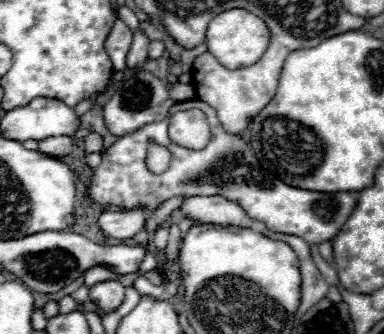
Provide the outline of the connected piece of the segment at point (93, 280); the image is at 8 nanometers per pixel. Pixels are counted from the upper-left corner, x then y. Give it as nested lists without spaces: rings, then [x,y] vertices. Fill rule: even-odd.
[[[95,266],[95,268],[91,268],[91,270],[87,270],[85,272],[85,286],[87,288],[91,288],[91,286],[95,286],[95,284],[99,284],[99,282],[105,282],[105,280],[117,280],[119,278],[119,274],[115,274],[115,272],[111,272],[109,268],[105,268],[105,266]]]

